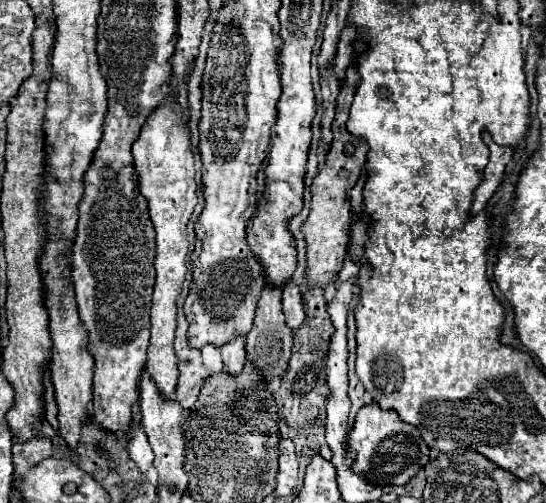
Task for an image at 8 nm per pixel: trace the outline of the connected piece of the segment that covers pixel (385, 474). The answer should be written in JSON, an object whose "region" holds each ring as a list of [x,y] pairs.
{"region":[[[377,402],[363,406],[355,414],[355,426],[349,432],[349,448],[357,454],[353,472],[375,486],[407,484],[417,470],[429,462],[429,446],[421,440],[421,432],[417,432],[415,426],[405,424],[397,412],[381,410]]]}

